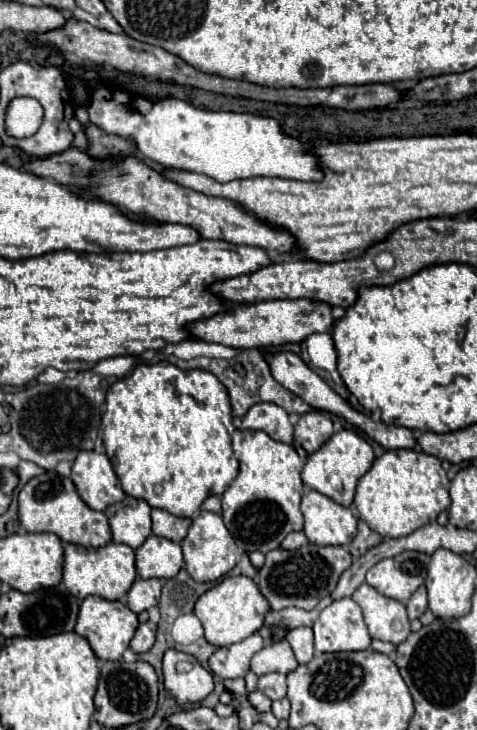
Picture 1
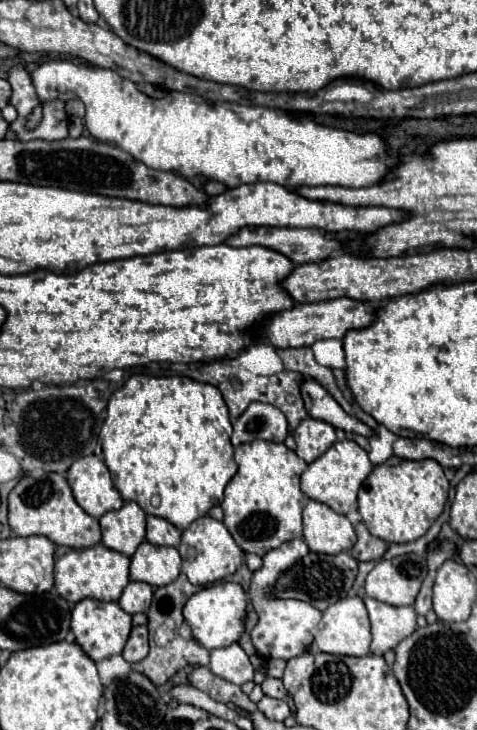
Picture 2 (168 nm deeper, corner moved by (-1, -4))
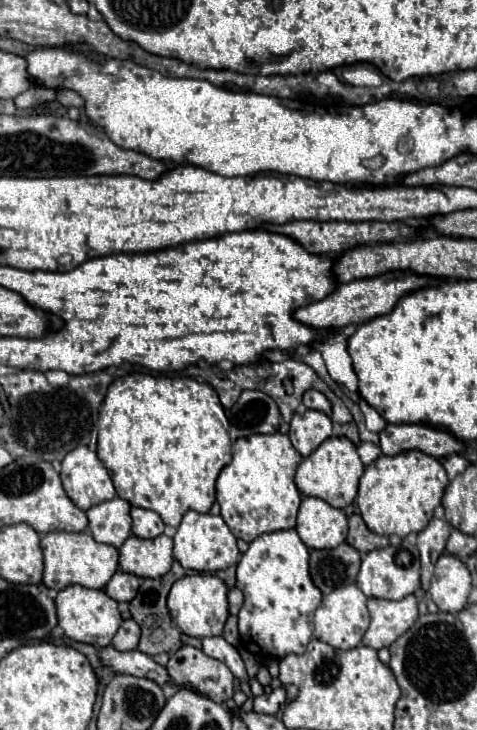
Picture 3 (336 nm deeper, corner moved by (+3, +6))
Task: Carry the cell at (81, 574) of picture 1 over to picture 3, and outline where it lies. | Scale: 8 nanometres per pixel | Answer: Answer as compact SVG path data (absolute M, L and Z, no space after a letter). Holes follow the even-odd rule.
M51 531L41 535L41 549L45 559L43 569L43 583L49 589L61 591L67 585L83 585L89 589L103 589L107 581L117 571L117 559L119 551L111 545L97 543L87 531Z

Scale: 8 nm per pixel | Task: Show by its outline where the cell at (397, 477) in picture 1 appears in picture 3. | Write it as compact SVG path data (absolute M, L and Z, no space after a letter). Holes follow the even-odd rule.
M403 451L395 457L381 455L375 463L365 467L359 481L357 507L373 533L407 537L409 533L425 529L429 519L433 519L433 511L441 503L447 483L449 479L443 465L431 455L421 451Z

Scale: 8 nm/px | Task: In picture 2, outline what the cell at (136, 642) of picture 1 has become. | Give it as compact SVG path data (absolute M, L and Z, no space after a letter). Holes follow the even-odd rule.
M133 627L129 641L123 649L123 657L129 663L137 663L141 659L145 659L149 653L149 631L147 627Z

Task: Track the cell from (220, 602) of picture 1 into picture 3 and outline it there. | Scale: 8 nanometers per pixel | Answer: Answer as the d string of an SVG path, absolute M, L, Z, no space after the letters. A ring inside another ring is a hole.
M211 573L185 575L173 583L169 597L167 597L167 609L185 635L201 637L201 639L221 635L223 625L225 625L227 615L229 615L227 587L219 577L215 577Z

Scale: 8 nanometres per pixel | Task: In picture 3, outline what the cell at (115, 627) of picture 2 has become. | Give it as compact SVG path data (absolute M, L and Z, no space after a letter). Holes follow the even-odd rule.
M69 585L63 591L59 591L55 597L55 605L57 605L59 627L71 641L83 641L89 645L109 645L111 637L117 633L123 621L117 609L117 601L107 597L107 593L103 591L87 589L81 585Z

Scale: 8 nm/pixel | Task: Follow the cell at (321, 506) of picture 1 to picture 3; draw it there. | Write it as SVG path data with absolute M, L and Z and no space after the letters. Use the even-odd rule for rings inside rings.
M303 497L295 531L309 549L333 549L347 537L347 515L323 499Z

